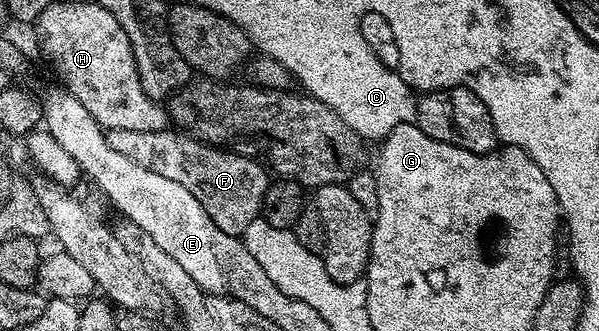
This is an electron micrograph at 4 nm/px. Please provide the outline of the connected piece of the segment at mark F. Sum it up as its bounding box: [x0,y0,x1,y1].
[105,128,268,237]

